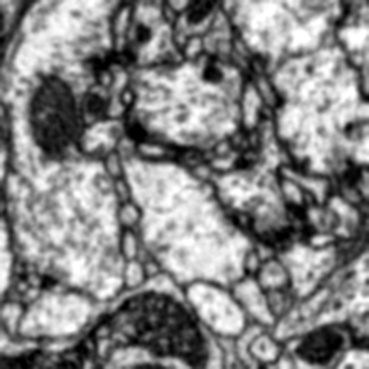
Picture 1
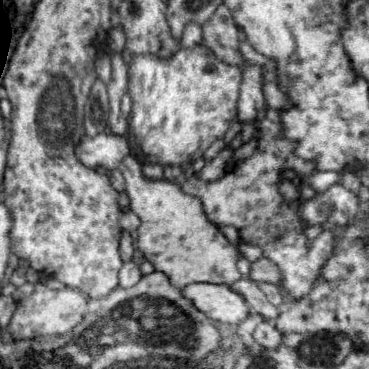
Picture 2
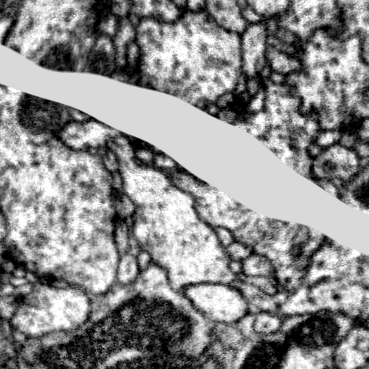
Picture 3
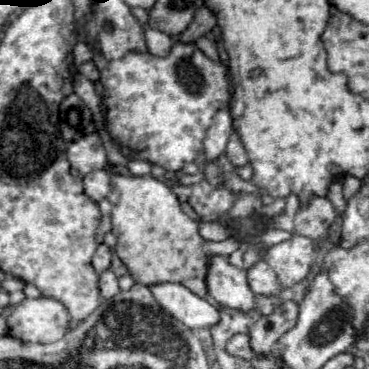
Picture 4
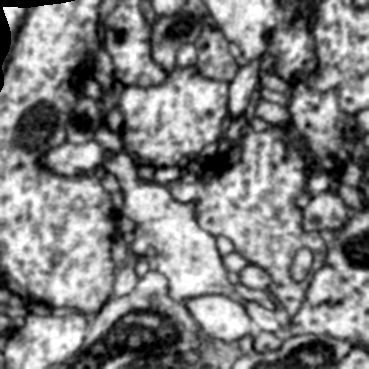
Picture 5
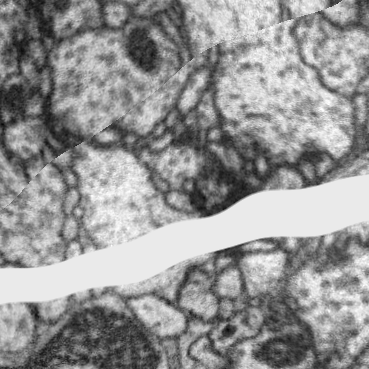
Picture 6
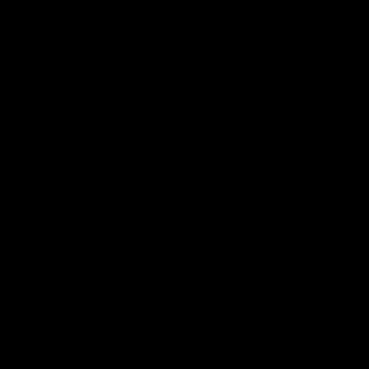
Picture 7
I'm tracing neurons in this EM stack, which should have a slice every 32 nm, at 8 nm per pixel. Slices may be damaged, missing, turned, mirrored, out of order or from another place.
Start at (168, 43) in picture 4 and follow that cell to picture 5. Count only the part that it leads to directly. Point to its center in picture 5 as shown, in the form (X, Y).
(188, 56)

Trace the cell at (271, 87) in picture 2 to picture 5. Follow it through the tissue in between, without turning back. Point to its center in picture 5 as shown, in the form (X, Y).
(274, 115)

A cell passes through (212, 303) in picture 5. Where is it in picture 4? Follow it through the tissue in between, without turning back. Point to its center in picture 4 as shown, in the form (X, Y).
(193, 311)

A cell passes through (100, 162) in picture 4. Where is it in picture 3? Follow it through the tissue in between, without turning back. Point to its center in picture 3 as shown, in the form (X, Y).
(94, 134)

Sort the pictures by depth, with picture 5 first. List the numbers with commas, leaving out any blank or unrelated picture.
5, 3, 2, 1, 6, 4

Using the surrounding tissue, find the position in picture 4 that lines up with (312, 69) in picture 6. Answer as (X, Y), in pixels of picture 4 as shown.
(338, 75)

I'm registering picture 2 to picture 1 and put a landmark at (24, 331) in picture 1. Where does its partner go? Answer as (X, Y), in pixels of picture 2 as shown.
(17, 328)

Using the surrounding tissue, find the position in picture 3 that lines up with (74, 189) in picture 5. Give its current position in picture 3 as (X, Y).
(81, 163)

